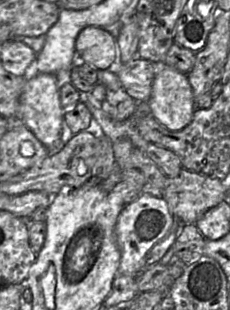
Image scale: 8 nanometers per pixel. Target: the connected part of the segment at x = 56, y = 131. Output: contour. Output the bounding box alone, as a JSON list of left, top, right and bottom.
[19,73,72,154]

